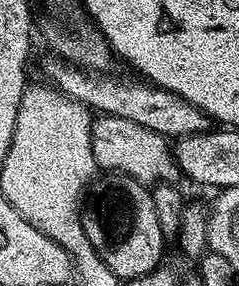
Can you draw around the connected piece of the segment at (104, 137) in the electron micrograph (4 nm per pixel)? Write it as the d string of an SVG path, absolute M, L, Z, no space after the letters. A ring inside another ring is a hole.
M106 114L95 118L92 127L93 157L101 170L104 168L108 173L121 173L147 187L173 184L181 178L171 144L159 133L148 131L130 119Z

